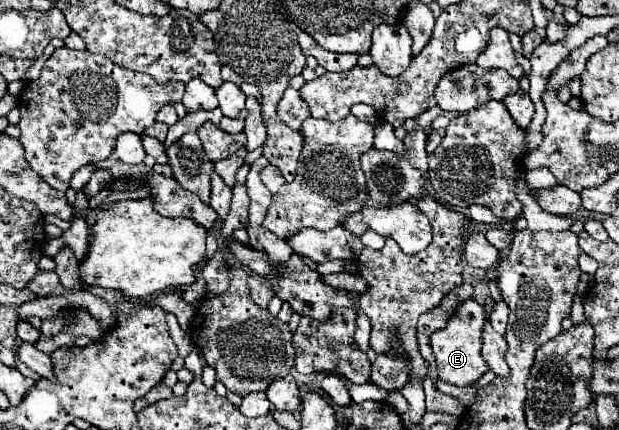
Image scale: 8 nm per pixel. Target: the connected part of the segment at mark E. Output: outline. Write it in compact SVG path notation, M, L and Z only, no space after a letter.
M473 298L465 300L459 310L455 312L455 318L447 320L447 326L433 332L429 338L435 362L437 362L437 372L443 382L449 382L453 386L469 386L477 382L487 370L487 362L481 356L481 330L483 330L485 314L483 306L475 302Z

